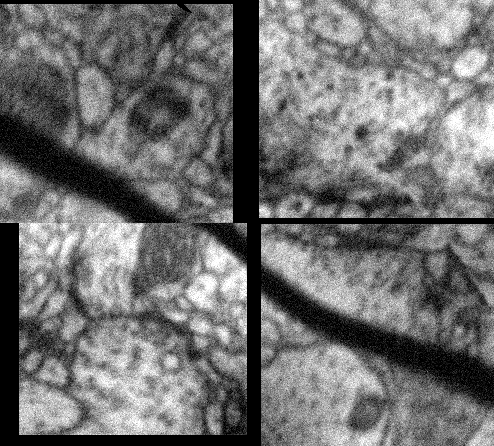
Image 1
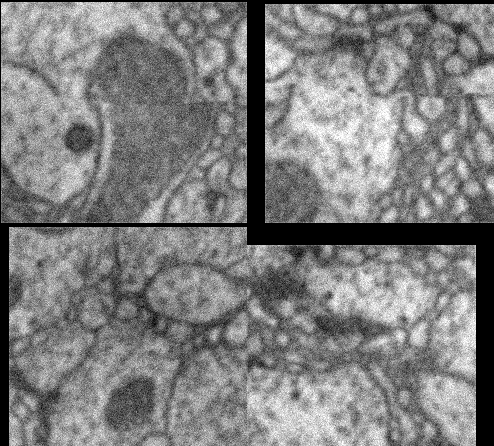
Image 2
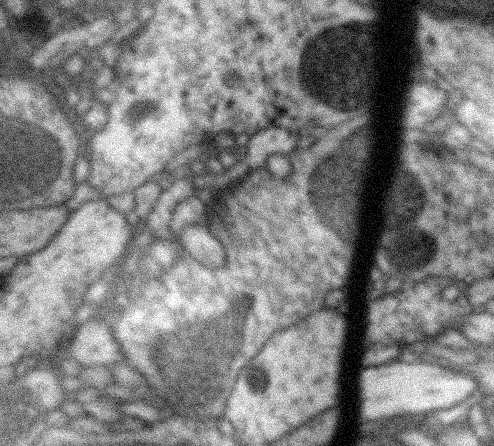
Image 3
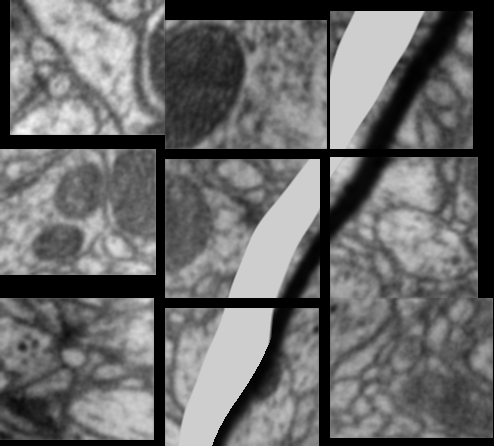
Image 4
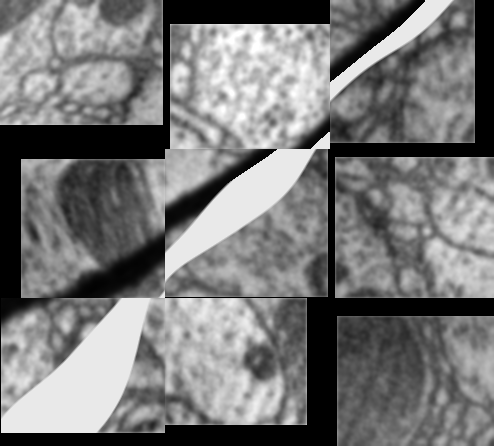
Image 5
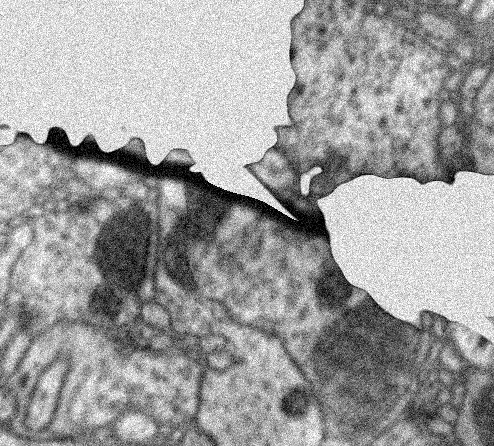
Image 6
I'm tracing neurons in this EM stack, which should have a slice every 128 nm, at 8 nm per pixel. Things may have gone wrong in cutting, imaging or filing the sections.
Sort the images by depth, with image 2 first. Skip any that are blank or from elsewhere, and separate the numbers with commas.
2, 1, 5, 6, 3, 4

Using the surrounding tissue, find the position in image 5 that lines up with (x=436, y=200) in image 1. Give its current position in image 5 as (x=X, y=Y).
(x=429, y=172)

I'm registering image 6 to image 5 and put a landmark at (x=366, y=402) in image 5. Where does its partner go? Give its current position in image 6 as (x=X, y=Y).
(x=371, y=382)

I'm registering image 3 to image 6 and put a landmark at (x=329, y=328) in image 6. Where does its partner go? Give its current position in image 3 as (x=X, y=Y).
(x=236, y=325)

